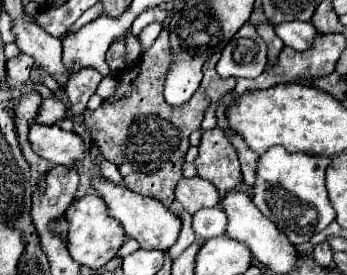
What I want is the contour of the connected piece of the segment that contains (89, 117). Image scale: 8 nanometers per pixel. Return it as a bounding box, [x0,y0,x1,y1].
[84,28,236,206]

